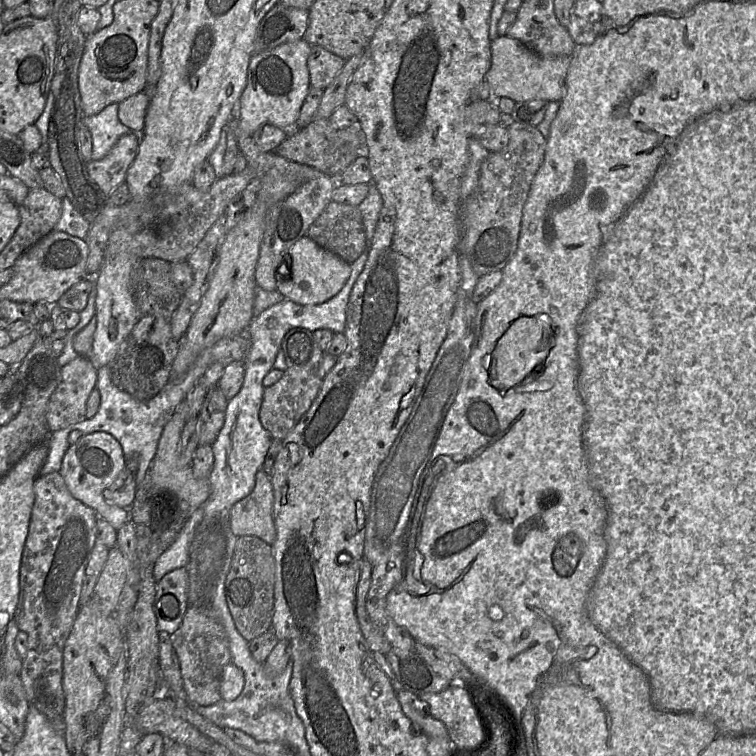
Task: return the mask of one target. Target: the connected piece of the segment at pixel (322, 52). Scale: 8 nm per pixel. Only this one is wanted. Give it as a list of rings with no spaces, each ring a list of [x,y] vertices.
[[[311,45],[307,60],[311,88],[325,90],[345,65],[345,60],[321,46]]]

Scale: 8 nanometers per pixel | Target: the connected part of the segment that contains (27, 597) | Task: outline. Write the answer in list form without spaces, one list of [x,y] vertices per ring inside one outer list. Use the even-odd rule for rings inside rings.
[[[60,472],[39,474],[33,490],[34,503],[20,566],[19,599],[13,617],[19,630],[28,635],[27,652],[19,675],[30,706],[34,706],[59,732],[64,733],[63,650],[80,608],[85,570],[96,542],[98,516],[92,508],[71,495]]]

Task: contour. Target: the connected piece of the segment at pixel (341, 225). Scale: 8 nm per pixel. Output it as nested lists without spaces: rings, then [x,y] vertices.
[[[330,201],[311,224],[307,235],[320,247],[353,263],[367,248],[365,228],[358,206]]]

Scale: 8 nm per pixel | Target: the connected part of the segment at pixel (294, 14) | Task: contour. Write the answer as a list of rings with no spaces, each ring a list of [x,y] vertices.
[[[274,5],[259,23],[254,41],[254,53],[270,51],[282,44],[304,39],[308,27],[308,11],[283,5]]]

